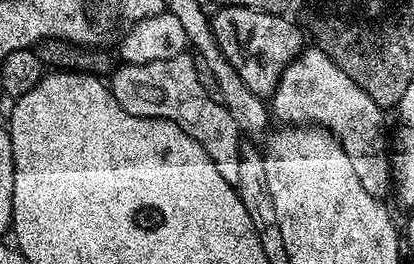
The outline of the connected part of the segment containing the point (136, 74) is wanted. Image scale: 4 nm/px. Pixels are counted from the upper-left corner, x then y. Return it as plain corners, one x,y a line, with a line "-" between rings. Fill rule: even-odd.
187,52
141,65
121,64
111,74
110,88
114,99
130,115
139,117
161,117
173,121
212,156
235,158
240,152
242,131
234,123
230,111
220,101
206,94
202,83
198,83
198,71
194,71
192,57

